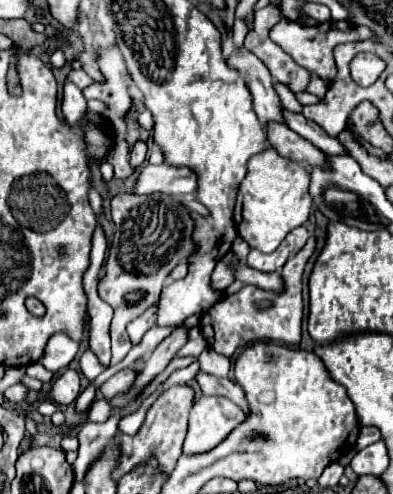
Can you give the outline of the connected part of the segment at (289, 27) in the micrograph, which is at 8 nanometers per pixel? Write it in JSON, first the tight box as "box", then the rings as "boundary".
{"box":[270,19,374,79],"boundary":[[[282,19],[272,31],[270,31],[270,39],[274,43],[278,43],[298,65],[302,65],[304,69],[308,69],[314,75],[320,75],[320,79],[334,79],[336,75],[336,63],[332,57],[332,49],[338,43],[346,43],[346,41],[362,41],[362,39],[374,39],[373,33],[370,33],[366,26],[352,25],[346,21],[326,21],[319,23],[316,27],[306,27],[300,23],[292,23],[288,19]]]}

